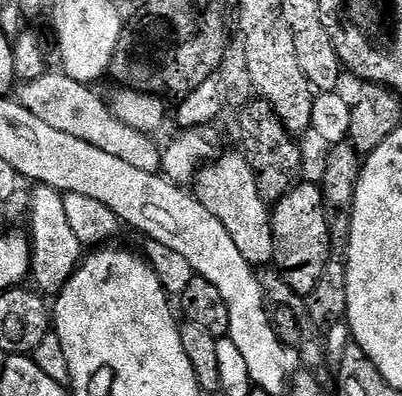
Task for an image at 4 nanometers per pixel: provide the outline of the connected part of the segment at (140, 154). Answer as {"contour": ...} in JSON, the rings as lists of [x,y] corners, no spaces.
{"contour":[[[47,71],[35,81],[19,83],[16,88],[16,99],[23,104],[36,118],[48,122],[52,130],[64,130],[64,134],[72,134],[72,138],[80,138],[80,142],[88,142],[92,146],[100,146],[107,154],[112,154],[122,161],[136,166],[136,170],[158,172],[162,166],[162,148],[154,145],[149,135],[137,132],[132,126],[120,122],[105,99],[94,93],[93,87],[68,78],[61,71]]]}

